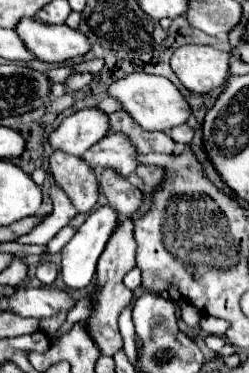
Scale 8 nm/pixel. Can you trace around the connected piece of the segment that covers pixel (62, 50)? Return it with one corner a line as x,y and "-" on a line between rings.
22,18
16,24
16,34
24,42
26,50
42,62
66,62
76,56
84,56
90,50
86,36
66,24
42,24
36,18

